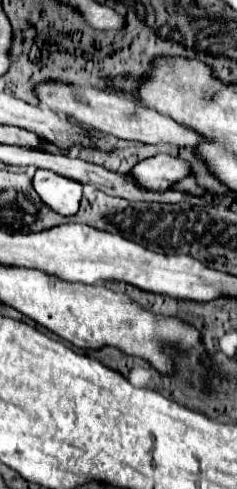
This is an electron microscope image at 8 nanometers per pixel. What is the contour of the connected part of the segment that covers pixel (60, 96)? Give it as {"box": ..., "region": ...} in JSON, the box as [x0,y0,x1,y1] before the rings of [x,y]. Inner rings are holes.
{"box":[37,82,207,150],"region":[[[45,82],[37,86],[37,96],[41,100],[41,108],[49,108],[57,112],[59,116],[71,116],[77,122],[85,124],[87,128],[113,134],[123,140],[137,140],[141,144],[173,144],[177,148],[189,148],[195,150],[201,142],[207,138],[195,132],[193,128],[187,128],[179,122],[175,122],[169,116],[159,114],[157,110],[143,108],[141,104],[133,102],[131,98],[121,98],[109,92],[101,92],[99,88],[77,88],[69,84],[57,84],[57,82]]]}

